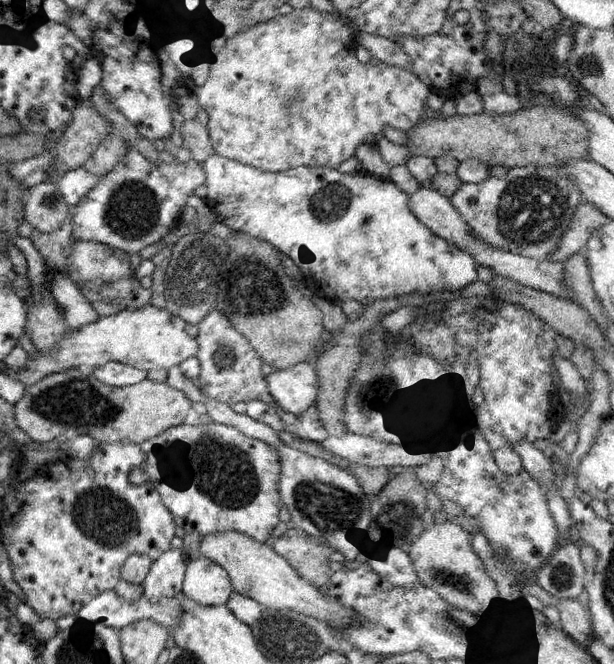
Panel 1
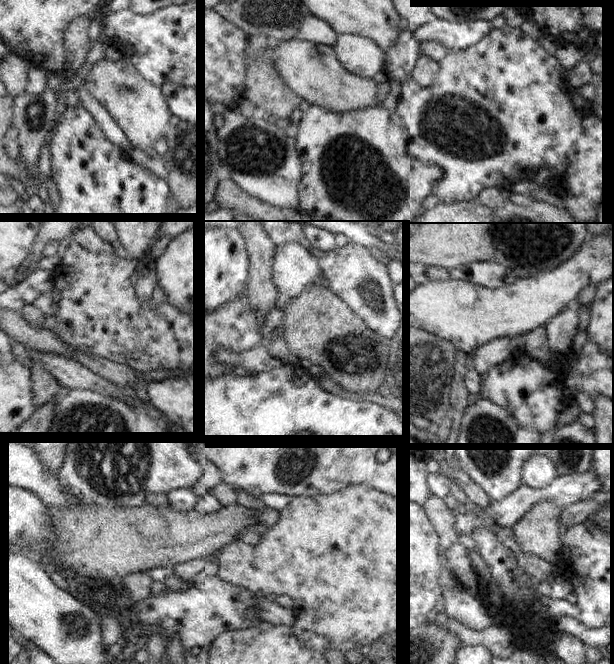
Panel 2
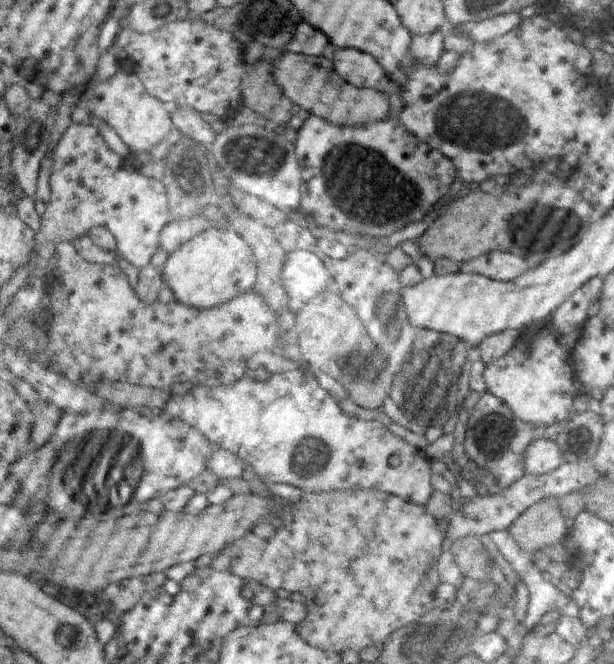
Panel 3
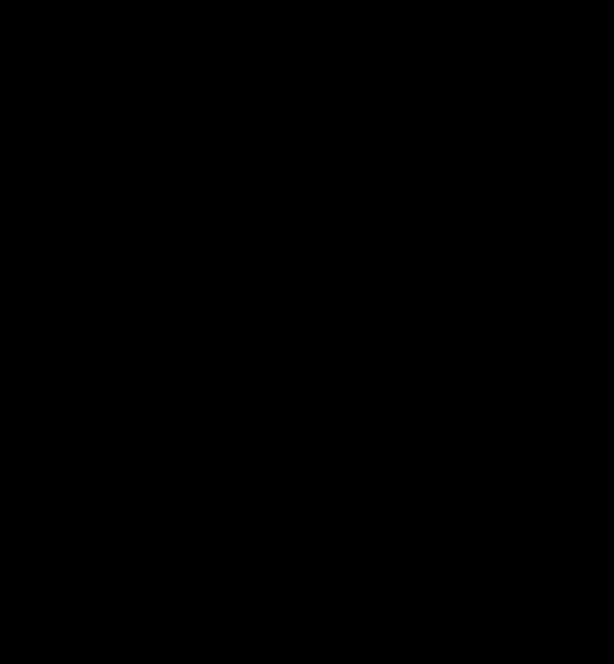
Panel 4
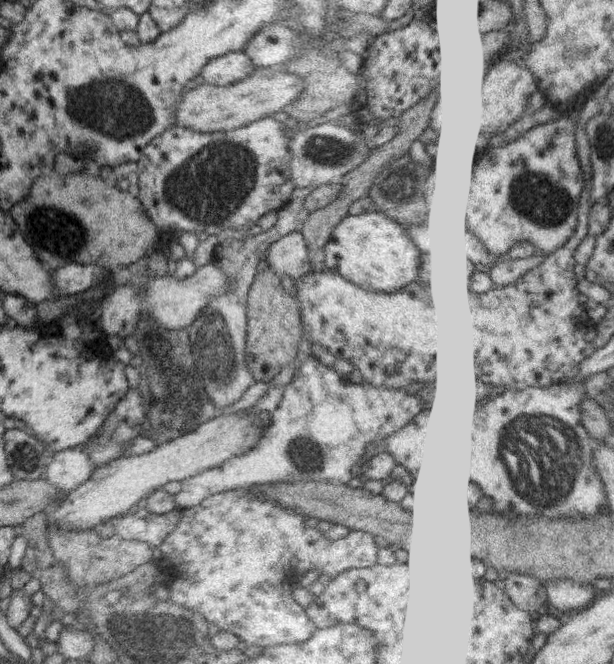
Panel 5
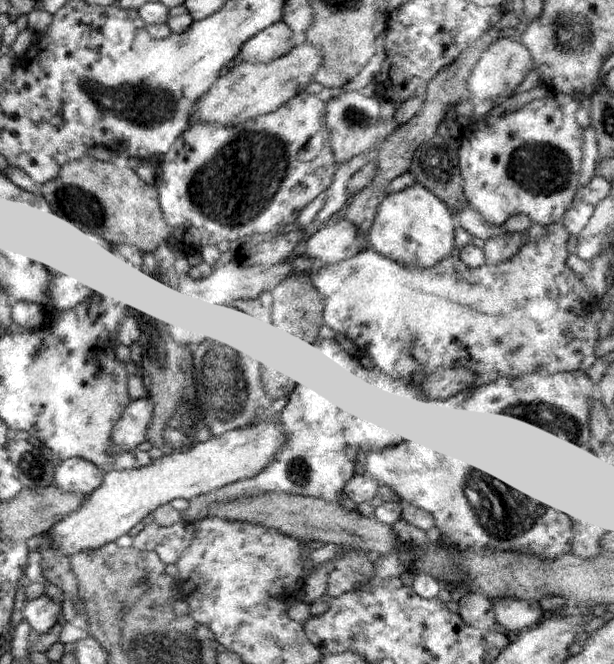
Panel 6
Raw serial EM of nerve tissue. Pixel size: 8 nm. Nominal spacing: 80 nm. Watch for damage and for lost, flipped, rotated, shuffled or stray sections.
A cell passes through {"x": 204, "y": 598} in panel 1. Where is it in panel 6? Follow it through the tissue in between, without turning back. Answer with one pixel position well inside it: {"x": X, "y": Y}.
{"x": 277, "y": 40}

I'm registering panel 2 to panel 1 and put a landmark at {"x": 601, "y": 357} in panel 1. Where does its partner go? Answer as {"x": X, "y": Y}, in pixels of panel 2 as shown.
{"x": 19, "y": 321}

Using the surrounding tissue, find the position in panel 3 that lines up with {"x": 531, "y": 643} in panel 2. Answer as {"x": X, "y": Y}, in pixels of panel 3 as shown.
{"x": 537, "y": 631}

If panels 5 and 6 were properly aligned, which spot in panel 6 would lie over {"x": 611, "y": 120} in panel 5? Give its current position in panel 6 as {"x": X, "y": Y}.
{"x": 610, "y": 97}

